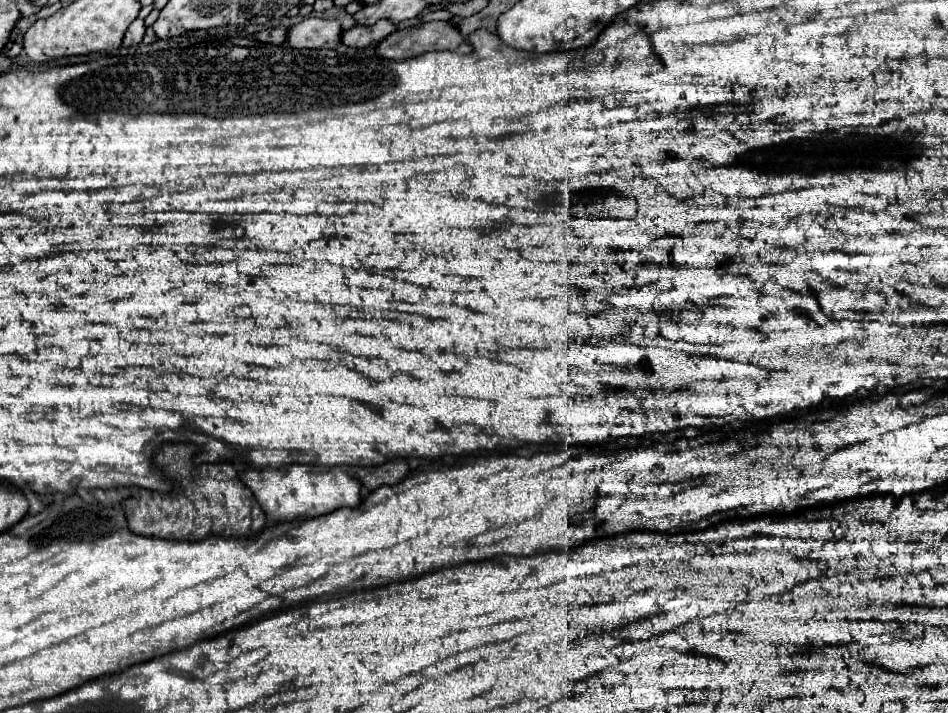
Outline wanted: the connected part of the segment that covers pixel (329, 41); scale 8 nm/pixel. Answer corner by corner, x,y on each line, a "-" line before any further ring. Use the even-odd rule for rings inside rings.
304,19
288,29
286,43
294,49
336,49
342,27
338,21

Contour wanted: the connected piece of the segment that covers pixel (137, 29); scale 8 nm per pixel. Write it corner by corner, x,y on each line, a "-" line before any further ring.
142,19
132,21
132,25
128,27
128,31
126,31
126,35
124,35
122,45
124,45
124,47
138,45
138,43
142,41
142,37
144,37
144,31
146,31
146,27
144,27
144,21
142,21

